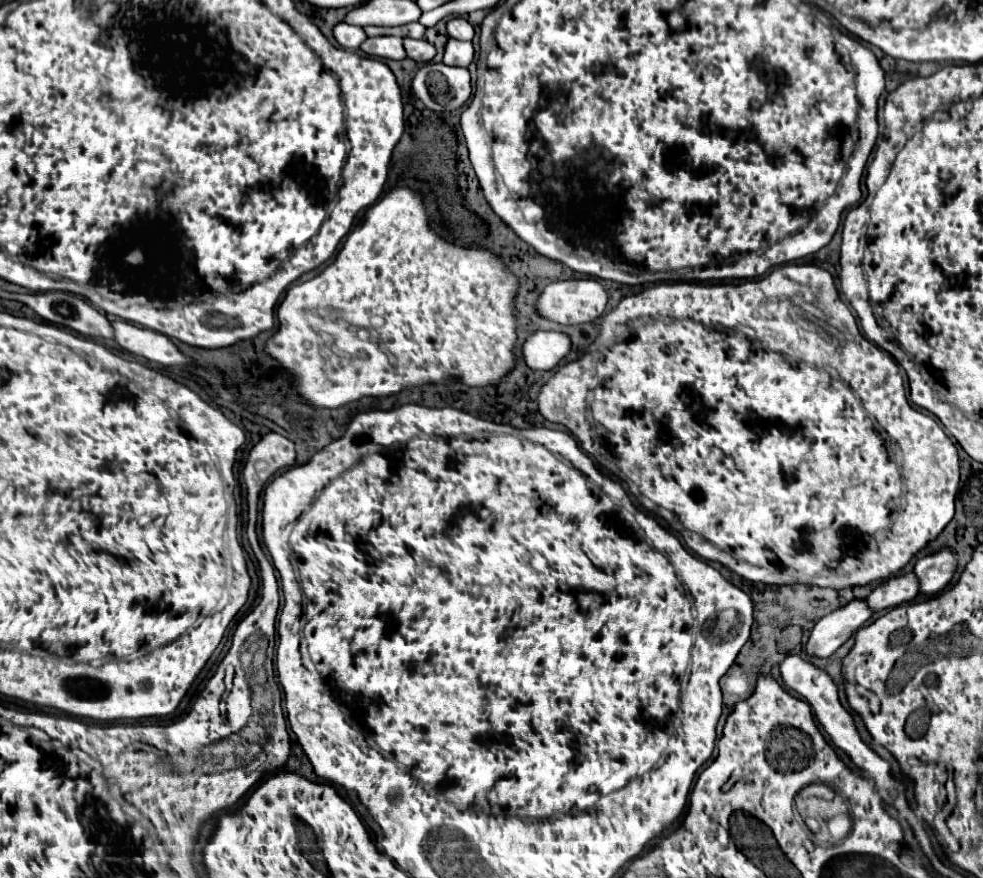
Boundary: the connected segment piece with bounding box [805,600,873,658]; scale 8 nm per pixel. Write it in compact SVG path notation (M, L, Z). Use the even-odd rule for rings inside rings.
M853 600L847 606L837 608L815 624L805 652L813 658L829 658L871 618L871 614L873 612L863 600Z

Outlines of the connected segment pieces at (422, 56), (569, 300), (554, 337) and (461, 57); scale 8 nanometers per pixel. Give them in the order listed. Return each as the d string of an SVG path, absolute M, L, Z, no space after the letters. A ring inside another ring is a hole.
M403 38L403 46L409 58L413 58L415 62L429 62L435 56L435 48L425 42L425 40L415 40L415 38Z
M583 278L583 280L563 280L563 282L547 284L535 302L535 310L539 316L551 322L571 326L571 324L593 322L603 314L605 304L607 304L607 292L603 290L603 286L593 278Z
M533 332L523 344L523 358L531 370L553 370L569 352L571 340L563 332Z
M449 38L443 62L449 66L469 66L473 60L473 44Z

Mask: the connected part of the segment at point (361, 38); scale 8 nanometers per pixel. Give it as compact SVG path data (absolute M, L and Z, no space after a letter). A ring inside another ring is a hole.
M347 22L337 24L337 26L333 28L333 34L335 34L335 40L337 40L343 48L347 48L347 50L357 50L357 48L367 40L367 36L365 36L365 32L363 32L361 26L351 26L351 24L347 24Z

